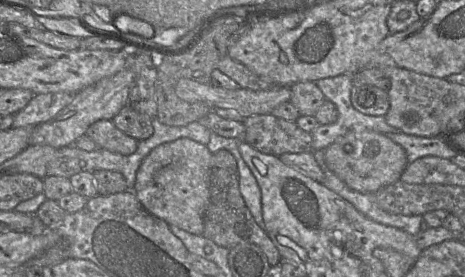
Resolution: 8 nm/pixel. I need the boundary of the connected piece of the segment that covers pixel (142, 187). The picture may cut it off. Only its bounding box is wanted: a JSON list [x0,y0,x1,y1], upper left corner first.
[134,138,213,235]

